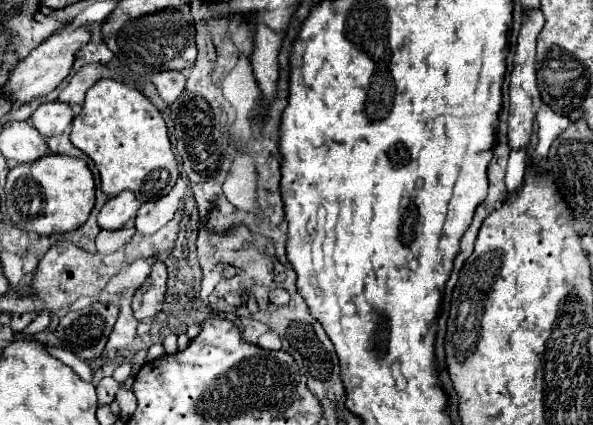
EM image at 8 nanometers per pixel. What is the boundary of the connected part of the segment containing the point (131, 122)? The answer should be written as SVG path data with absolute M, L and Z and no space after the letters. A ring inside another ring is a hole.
M110 78L98 80L88 90L82 112L78 118L74 118L72 126L74 128L70 132L70 142L94 160L94 164L100 172L102 190L106 194L116 196L124 190L132 190L138 196L138 202L150 202L150 200L158 200L158 198L166 196L174 188L174 184L178 180L178 164L176 164L176 156L174 156L170 140L168 140L166 124L164 124L158 108L140 90L128 88L126 84L110 80Z

